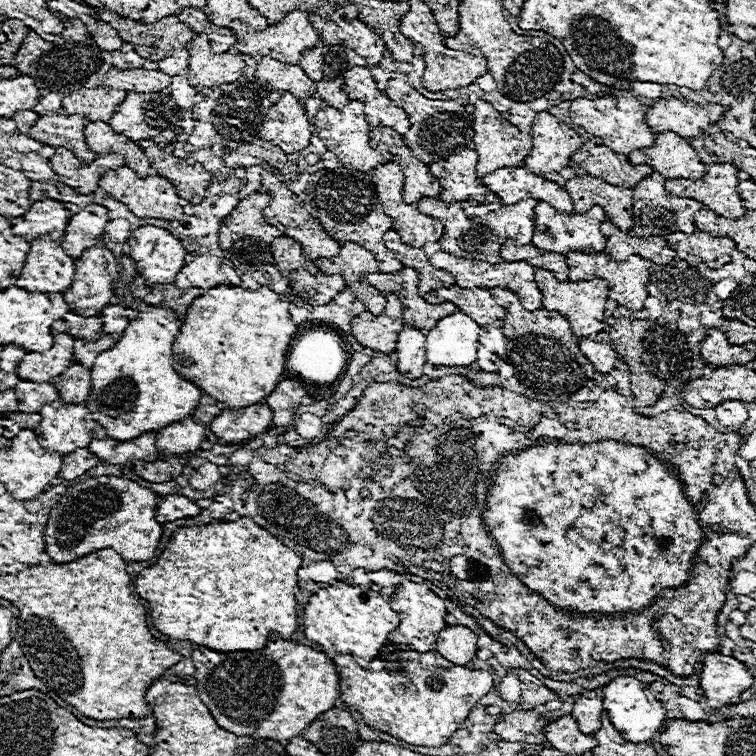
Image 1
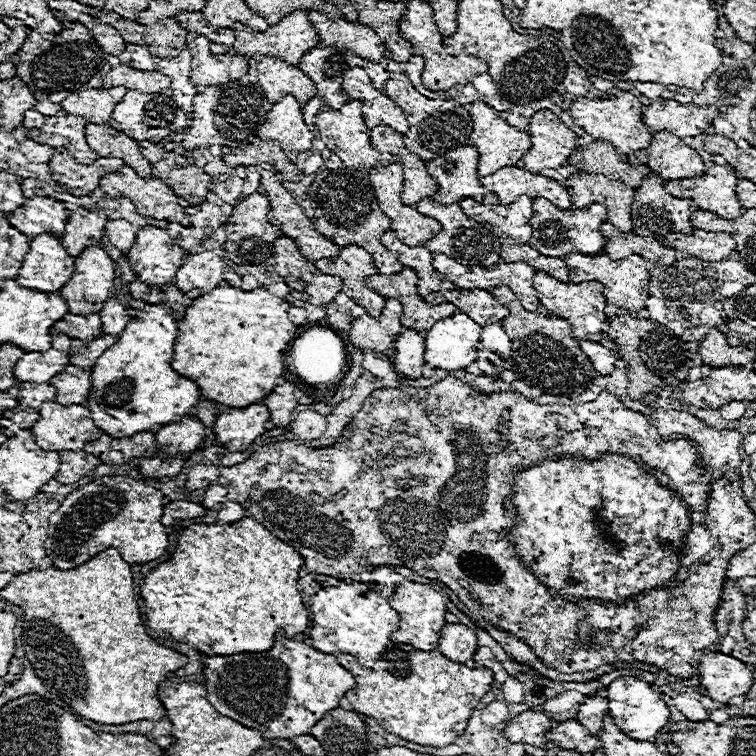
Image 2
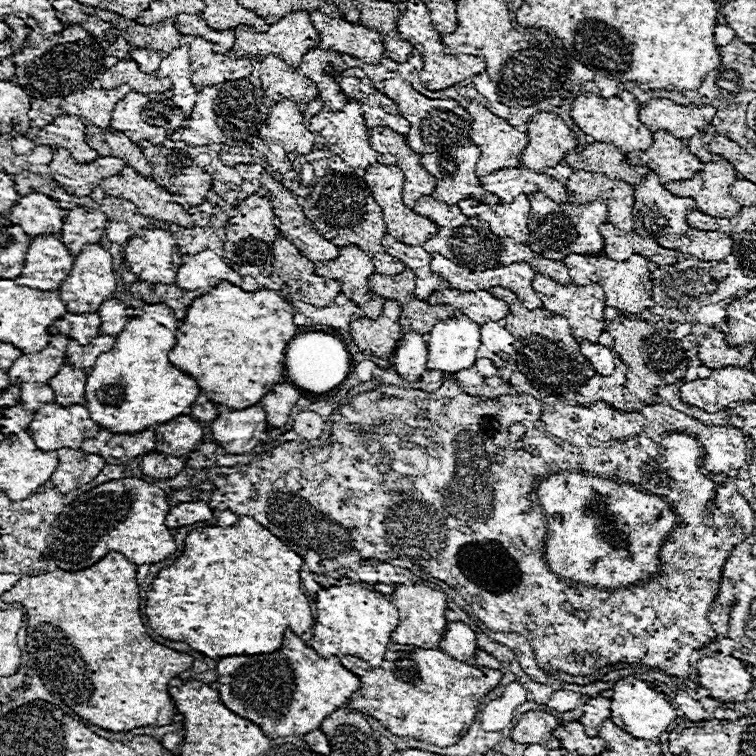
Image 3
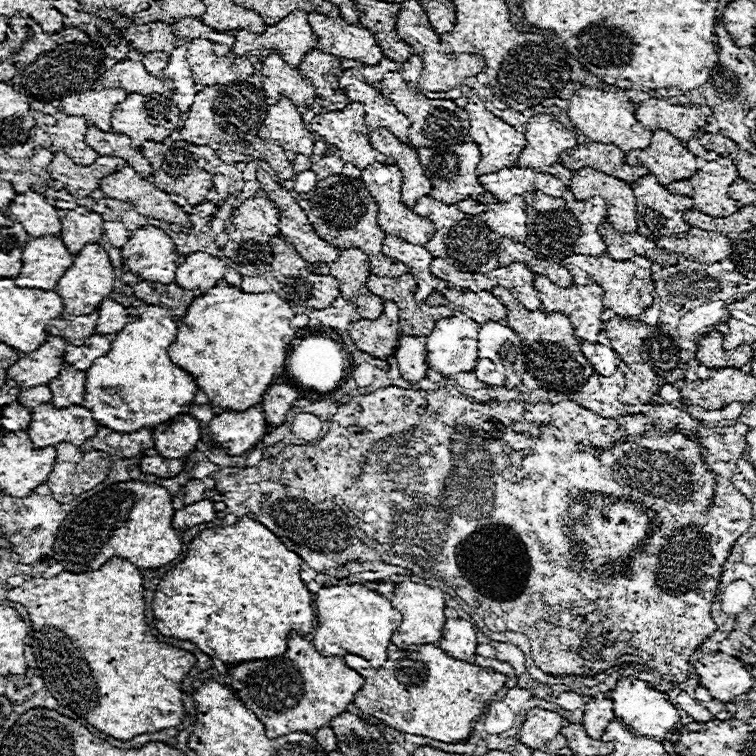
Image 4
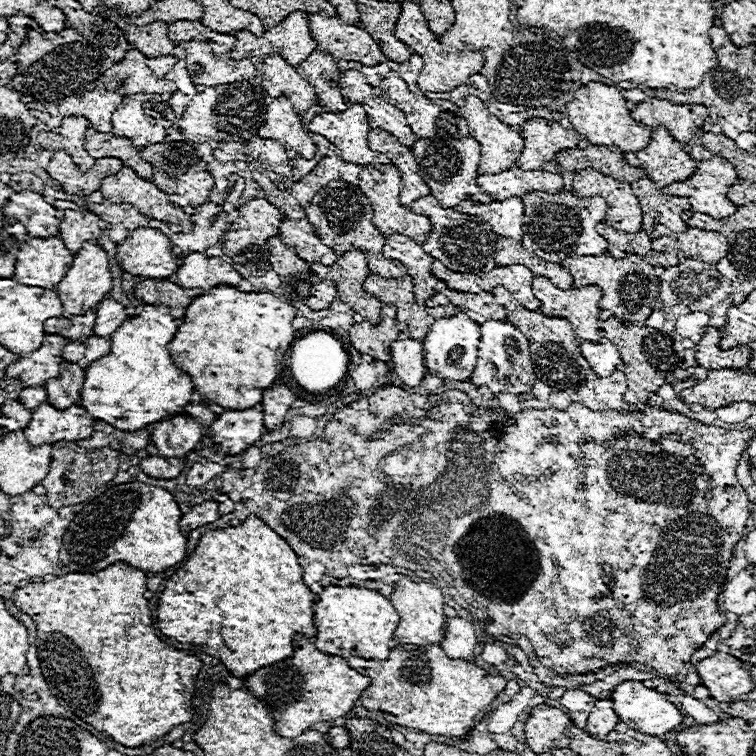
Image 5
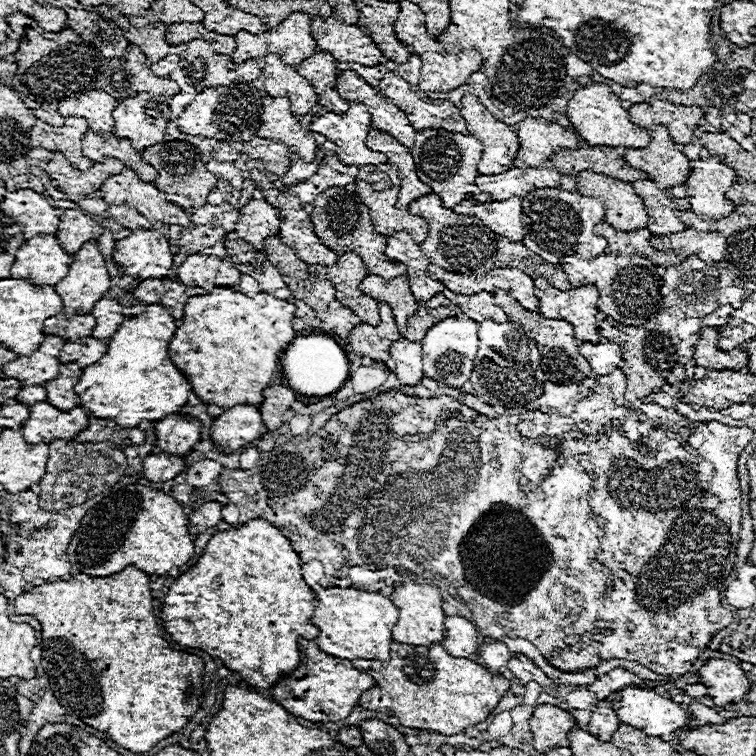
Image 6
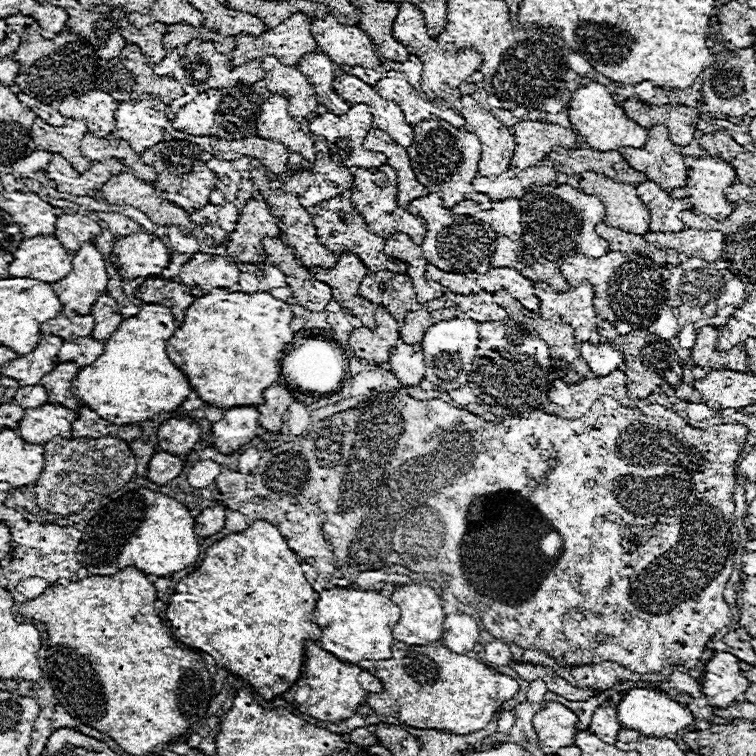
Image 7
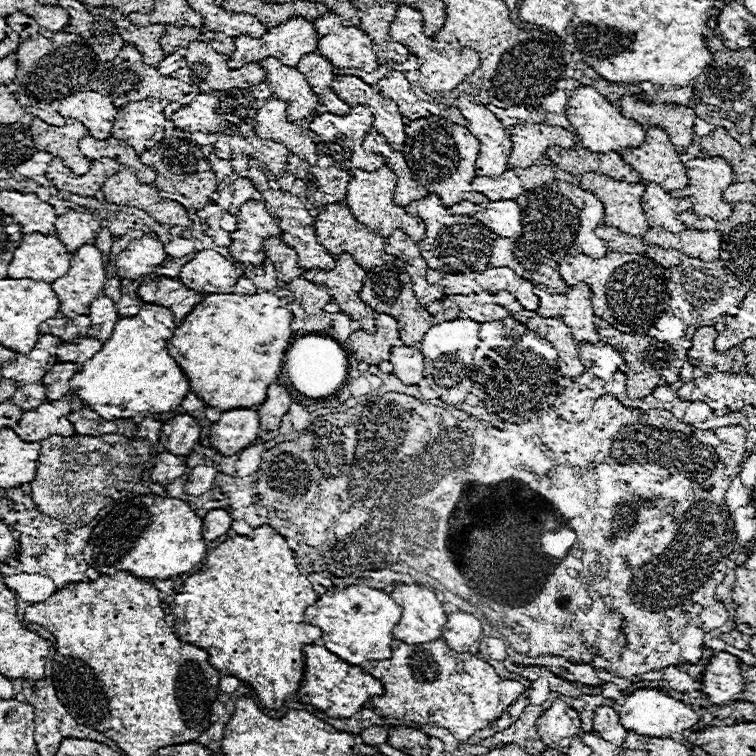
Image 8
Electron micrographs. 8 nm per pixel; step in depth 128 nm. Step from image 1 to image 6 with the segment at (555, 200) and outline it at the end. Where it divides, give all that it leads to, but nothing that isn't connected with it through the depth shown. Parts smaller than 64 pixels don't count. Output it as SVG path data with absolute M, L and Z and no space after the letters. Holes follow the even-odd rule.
M510 168L498 176L478 176L476 186L494 200L508 200L510 196L524 198L532 190L560 186L560 172L546 168Z

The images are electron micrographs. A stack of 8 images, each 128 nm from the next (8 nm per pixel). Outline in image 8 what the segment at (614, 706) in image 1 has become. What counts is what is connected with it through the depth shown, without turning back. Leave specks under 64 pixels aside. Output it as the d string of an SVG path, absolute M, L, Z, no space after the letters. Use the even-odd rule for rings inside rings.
M642 688L626 694L624 704L618 708L618 716L626 730L638 732L642 736L658 736L658 738L668 738L676 732L690 730L698 722L698 714L690 706L686 706L680 700L674 700L672 696L660 690L650 690L650 688Z

